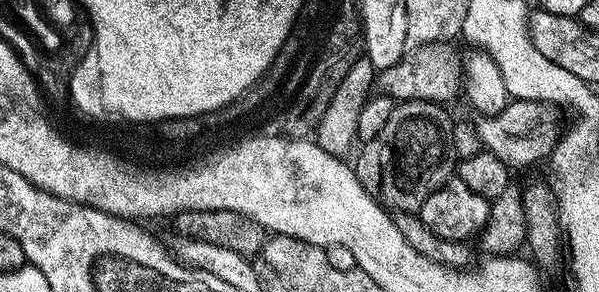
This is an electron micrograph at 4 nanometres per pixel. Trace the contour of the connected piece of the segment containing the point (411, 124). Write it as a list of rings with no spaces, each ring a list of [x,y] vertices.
[[[423,98],[400,100],[393,105],[390,120],[378,136],[363,143],[355,155],[354,169],[362,188],[389,212],[415,214],[426,196],[454,174],[450,121],[435,102]]]

